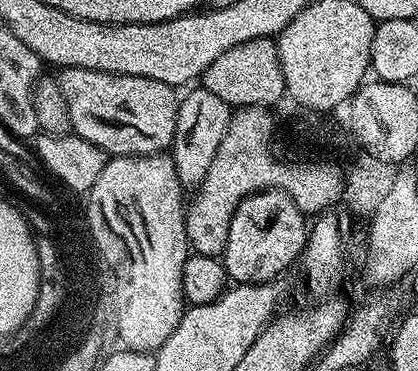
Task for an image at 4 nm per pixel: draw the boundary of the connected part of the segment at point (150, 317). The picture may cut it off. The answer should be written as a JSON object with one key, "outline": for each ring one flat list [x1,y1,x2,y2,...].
{"outline":[[170,154,158,155,117,155,108,158,103,166,101,181,113,183,117,181,119,189,127,189,127,207,131,215,129,227,133,229,133,239,137,241,133,257,125,263,119,263,119,271,127,271,127,279,123,280,124,305,120,313,117,332,124,339,128,348,137,351,154,352,177,329,185,310,185,296,183,293,183,262,189,254,187,241,187,217,185,214,185,188,179,184,177,169]]}

